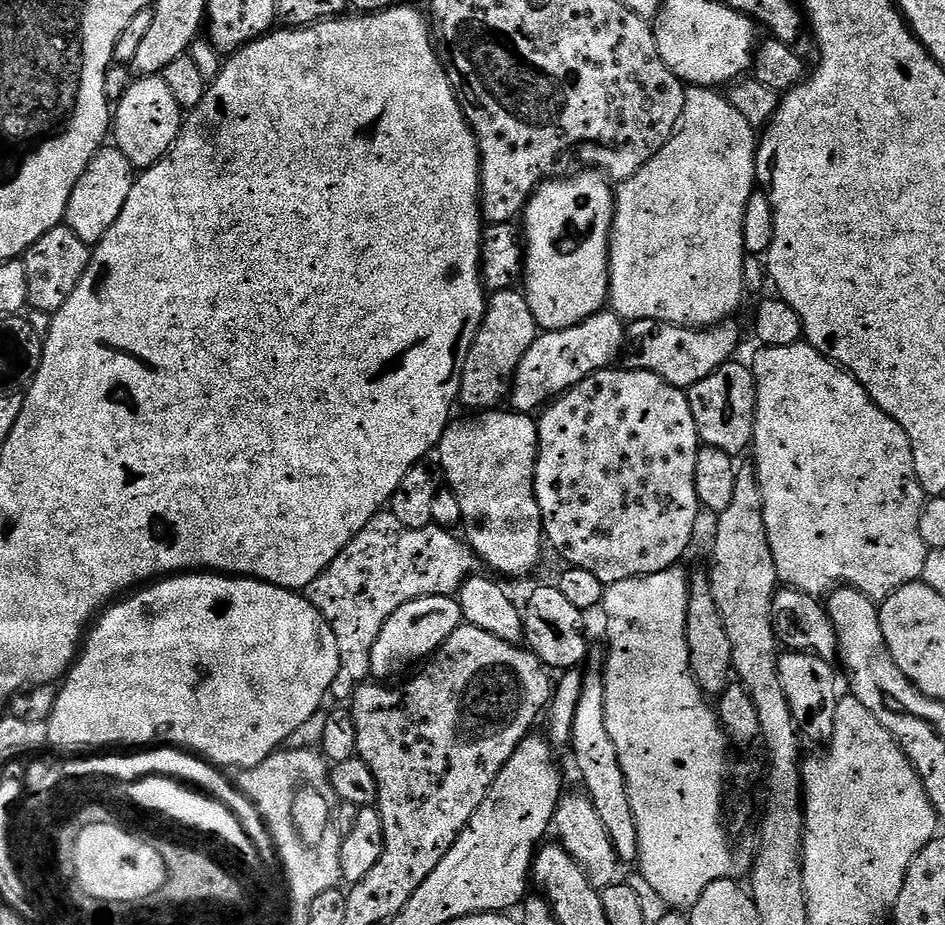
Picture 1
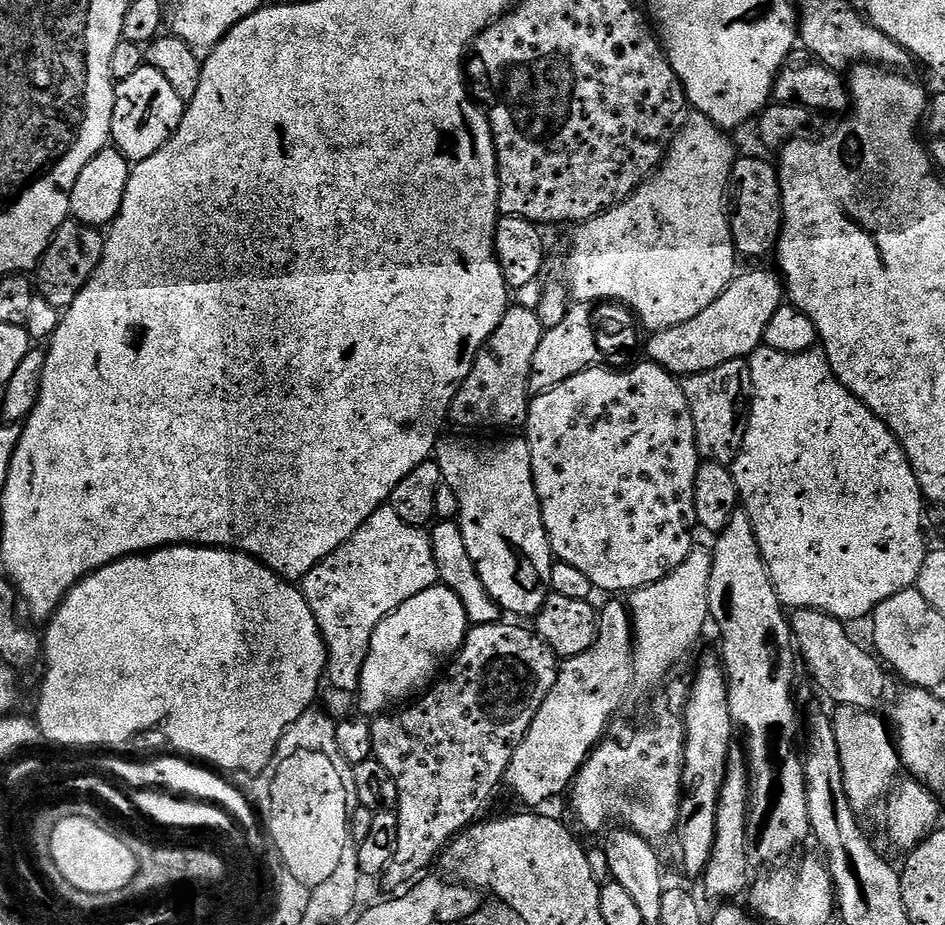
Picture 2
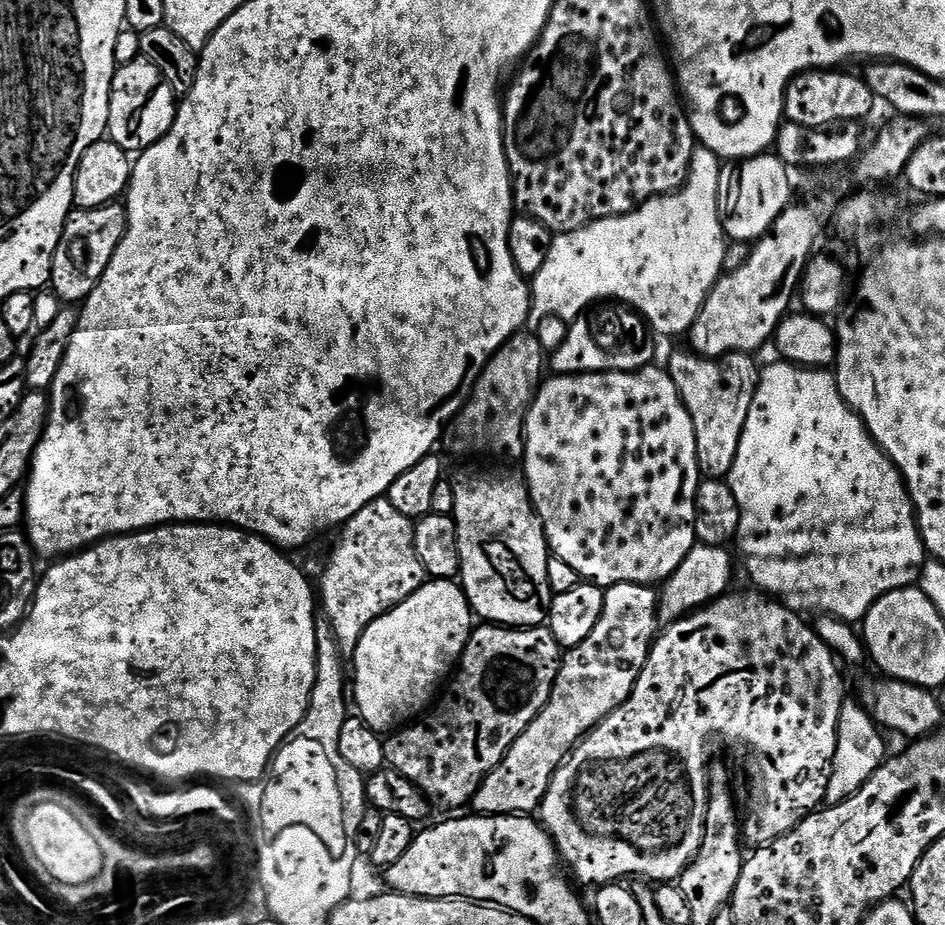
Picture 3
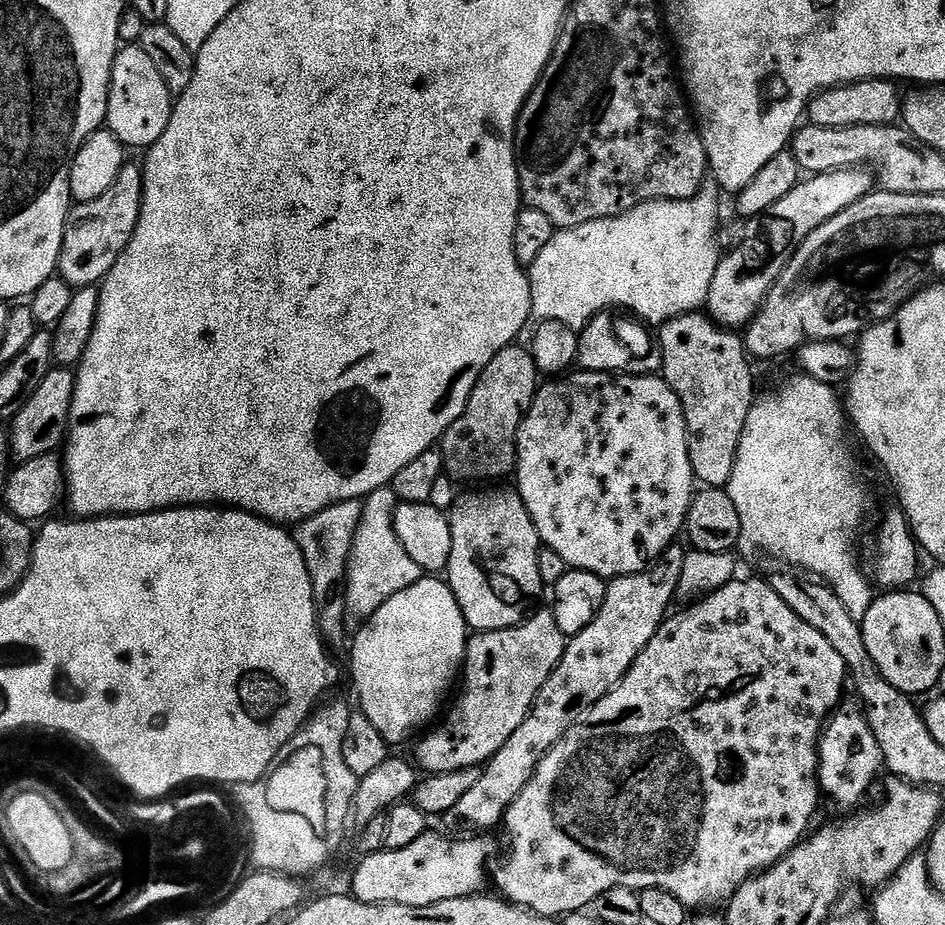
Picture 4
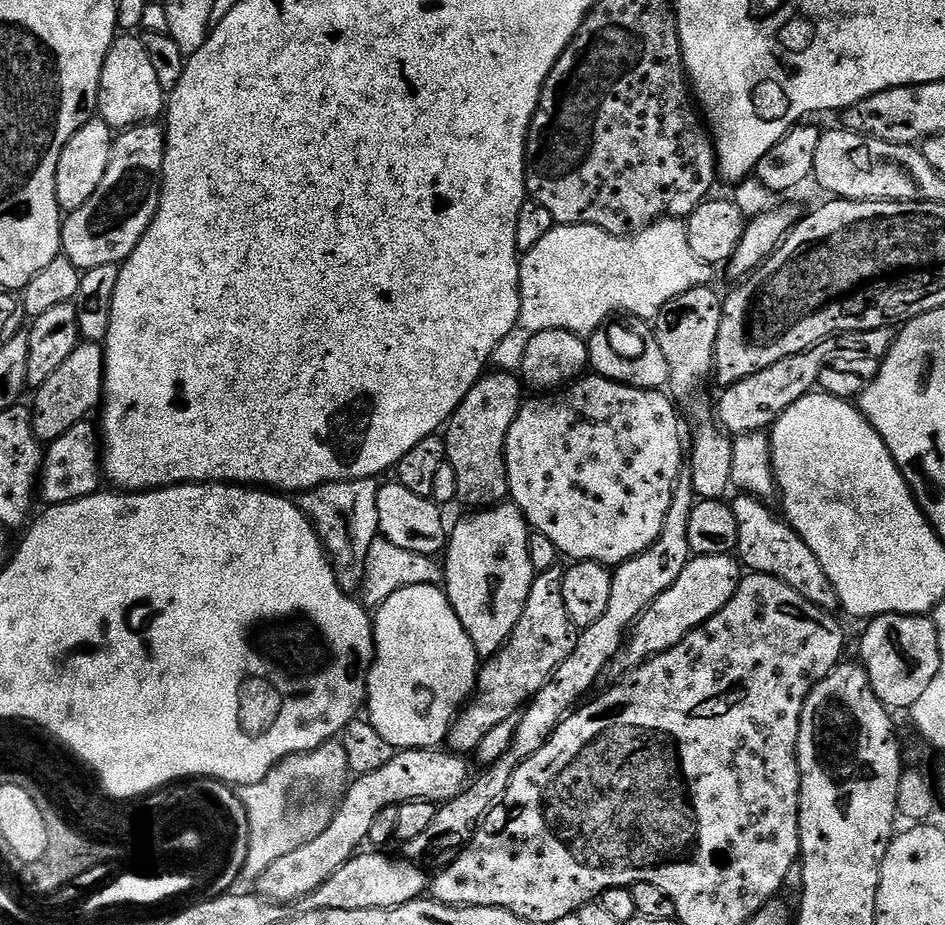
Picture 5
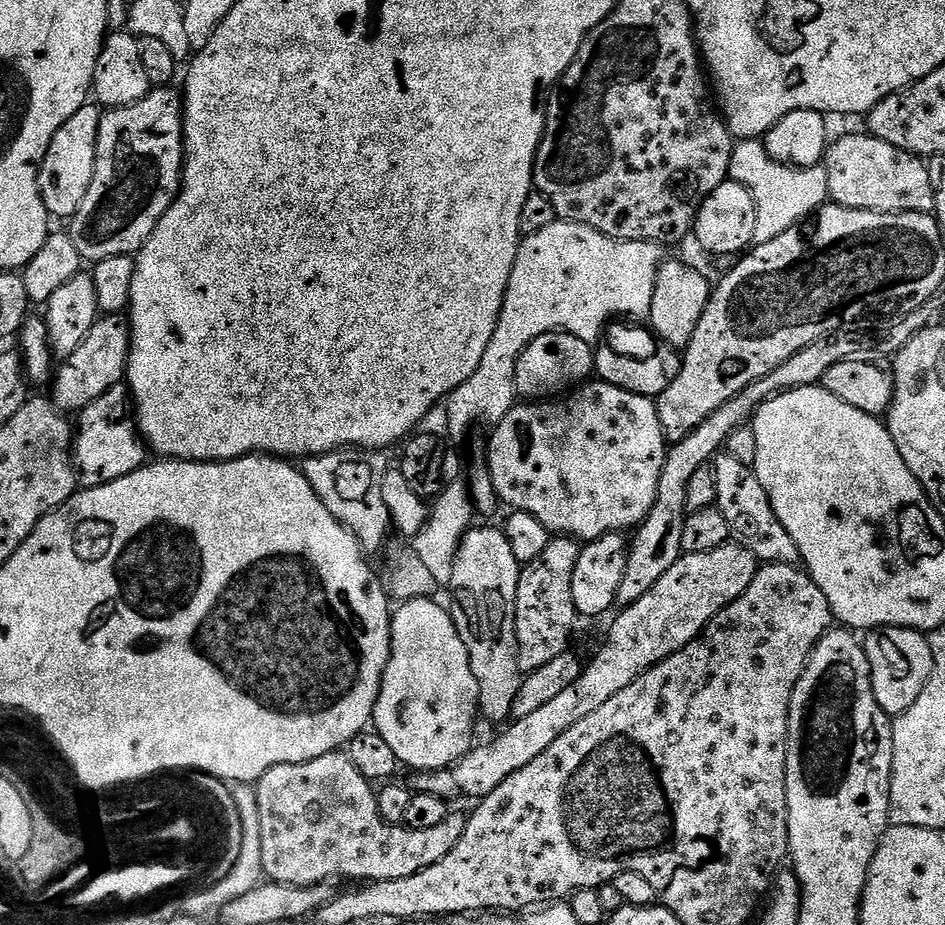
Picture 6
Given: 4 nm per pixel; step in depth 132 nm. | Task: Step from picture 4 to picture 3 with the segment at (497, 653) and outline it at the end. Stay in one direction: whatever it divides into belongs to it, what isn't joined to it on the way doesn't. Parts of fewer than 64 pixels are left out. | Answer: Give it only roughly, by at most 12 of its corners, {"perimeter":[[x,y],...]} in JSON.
{"perimeter":[[546,626],[473,627],[431,711],[385,739],[428,800],[465,807],[546,706]]}

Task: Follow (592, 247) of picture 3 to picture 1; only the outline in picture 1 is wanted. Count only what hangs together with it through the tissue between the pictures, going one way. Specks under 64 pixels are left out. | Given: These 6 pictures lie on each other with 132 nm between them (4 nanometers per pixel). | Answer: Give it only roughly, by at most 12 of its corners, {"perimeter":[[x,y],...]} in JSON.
{"perimeter":[[689,87],[615,189],[621,320],[722,325],[744,300],[757,129]]}

